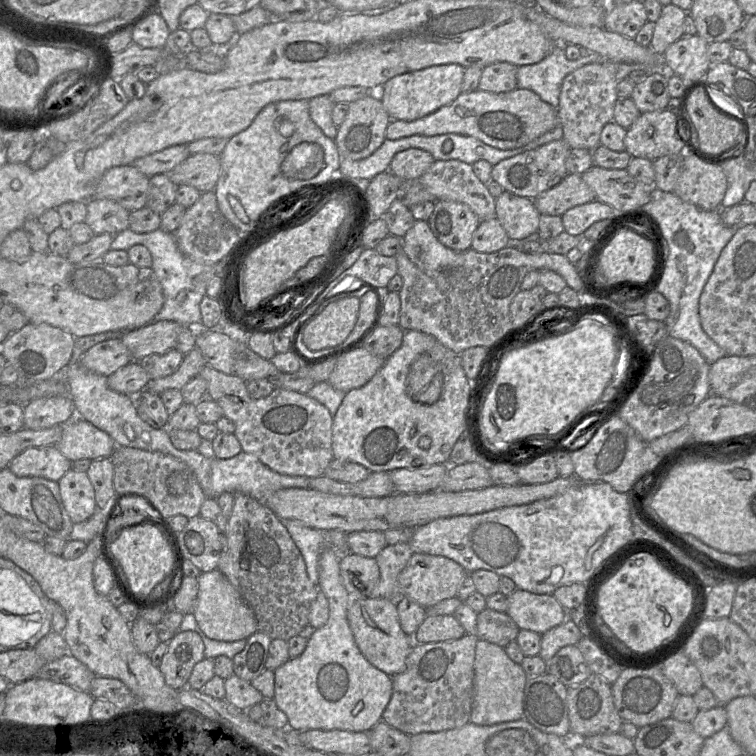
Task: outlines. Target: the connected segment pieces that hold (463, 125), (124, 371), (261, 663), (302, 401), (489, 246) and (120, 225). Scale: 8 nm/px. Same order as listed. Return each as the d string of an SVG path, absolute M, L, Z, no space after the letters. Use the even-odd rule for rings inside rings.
M516 88L506 93L475 90L460 95L450 104L414 121L391 120L386 139L398 140L413 135L438 136L455 133L475 137L485 144L509 150L522 147L559 124L557 109L528 89Z
M138 361L121 367L107 378L110 389L132 397L146 389L150 381L149 375Z
M262 631L251 635L244 649L232 659L234 674L248 682L257 678L266 669L271 641L272 639Z
M206 365L199 376L208 383L207 395L222 408L223 416L235 425L234 435L237 437L242 451L257 457L263 464L280 474L290 476L319 477L333 457L332 423L333 416L323 404L306 393L275 388L268 396L252 398L247 391L247 382L233 374L227 375Z
M496 217L481 220L475 230L471 248L480 253L492 253L511 244L511 240Z
M90 199L87 201L85 223L95 235L116 235L129 228L129 215L130 211L113 200Z

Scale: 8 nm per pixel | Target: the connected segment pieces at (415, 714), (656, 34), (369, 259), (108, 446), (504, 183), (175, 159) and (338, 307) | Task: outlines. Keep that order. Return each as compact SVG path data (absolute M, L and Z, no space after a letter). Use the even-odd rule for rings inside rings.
M476 634L434 643L414 643L404 672L392 677L393 692L382 721L412 736L459 728L470 722L474 699Z
M670 3L662 7L661 15L655 22L650 47L663 54L667 47L684 34L684 20L687 12Z
M375 248L364 249L357 261L334 280L346 275L353 275L376 288L387 287L387 284L397 274L395 256L383 256Z
M75 416L62 426L62 436L56 447L71 462L80 459L98 460L110 458L117 447L110 435L80 417Z
M562 139L504 159L493 166L492 180L496 181L508 192L520 197L535 199L541 193L556 186L568 175L565 162L570 149Z
M175 145L135 160L131 165L148 177L166 174L190 156L187 145Z
M345 297L330 302L320 313L315 312L296 340L298 351L305 357L311 357L344 344L356 324L359 307L359 298Z

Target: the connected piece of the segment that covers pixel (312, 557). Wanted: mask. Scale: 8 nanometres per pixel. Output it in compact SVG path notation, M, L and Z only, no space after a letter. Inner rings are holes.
M284 519L282 522L303 556L309 579L318 585L319 558L321 552L330 546L325 532L297 520Z

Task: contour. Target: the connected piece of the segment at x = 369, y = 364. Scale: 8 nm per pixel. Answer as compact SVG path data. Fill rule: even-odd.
M363 346L337 358L328 382L336 389L348 392L366 384L382 367L386 359L375 356Z

